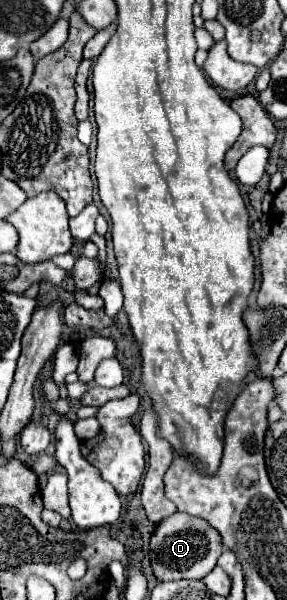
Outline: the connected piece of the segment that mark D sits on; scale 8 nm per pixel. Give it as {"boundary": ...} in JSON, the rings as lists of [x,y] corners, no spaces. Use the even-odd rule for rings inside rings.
{"boundary":[[[173,513],[163,519],[149,543],[149,557],[153,573],[159,581],[177,581],[177,579],[203,579],[217,565],[219,555],[223,553],[223,541],[217,529],[201,517],[187,513]]]}

